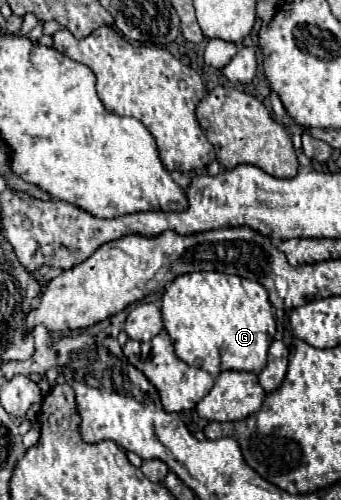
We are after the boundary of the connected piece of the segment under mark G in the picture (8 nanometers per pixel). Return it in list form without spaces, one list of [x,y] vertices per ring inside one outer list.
[[[193,272],[177,276],[163,294],[163,324],[177,356],[189,366],[217,376],[223,370],[259,374],[275,336],[275,314],[267,290],[253,280],[223,272]]]

